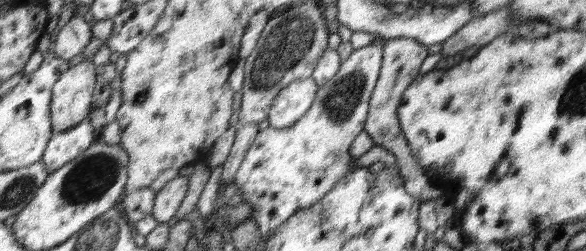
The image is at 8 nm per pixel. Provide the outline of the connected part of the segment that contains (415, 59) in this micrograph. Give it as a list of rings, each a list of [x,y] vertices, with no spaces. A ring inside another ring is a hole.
[[[410,37],[386,40],[383,46],[383,67],[380,67],[380,74],[371,94],[368,116],[365,122],[365,131],[371,136],[374,145],[384,147],[394,155],[394,163],[405,178],[407,190],[421,201],[437,200],[442,193],[430,186],[430,177],[426,175],[424,167],[418,164],[417,158],[412,154],[408,141],[403,135],[397,110],[403,92],[414,81],[414,78],[420,74],[422,63],[429,57],[427,50],[428,46]]]

